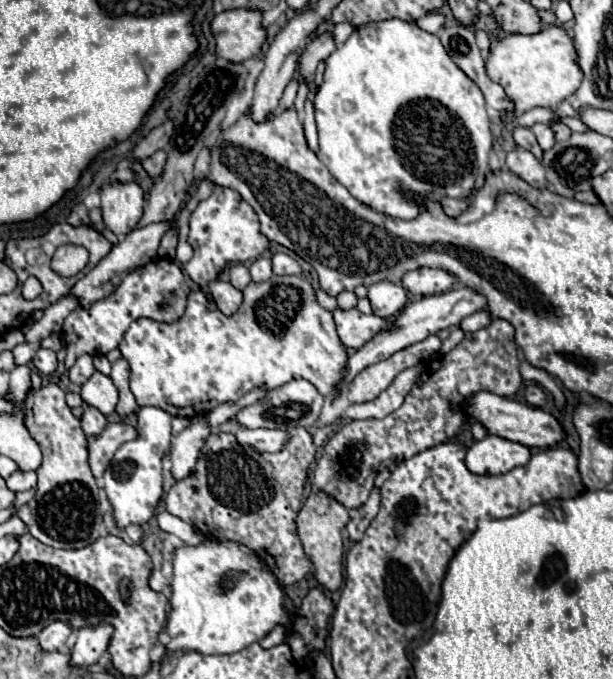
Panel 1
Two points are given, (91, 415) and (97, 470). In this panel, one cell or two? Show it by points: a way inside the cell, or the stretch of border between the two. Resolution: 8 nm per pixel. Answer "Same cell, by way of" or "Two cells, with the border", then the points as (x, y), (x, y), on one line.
Two cells, with the border (87, 438), (92, 439), (93, 437), (97, 437), (97, 435), (101, 434), (102, 430), (105, 429), (107, 423), (111, 421)

